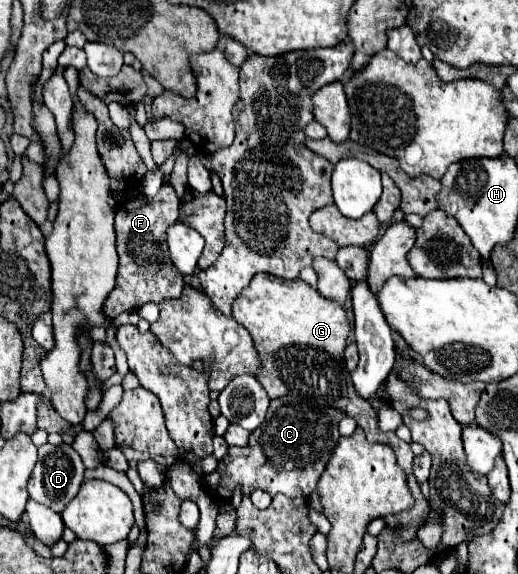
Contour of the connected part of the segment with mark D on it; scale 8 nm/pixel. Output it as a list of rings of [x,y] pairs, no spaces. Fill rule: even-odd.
[[[45,443],[39,447],[39,461],[29,479],[29,497],[33,501],[61,513],[65,509],[65,505],[77,495],[77,491],[83,483],[83,471],[85,471],[85,465],[83,465],[79,453],[71,445]]]

